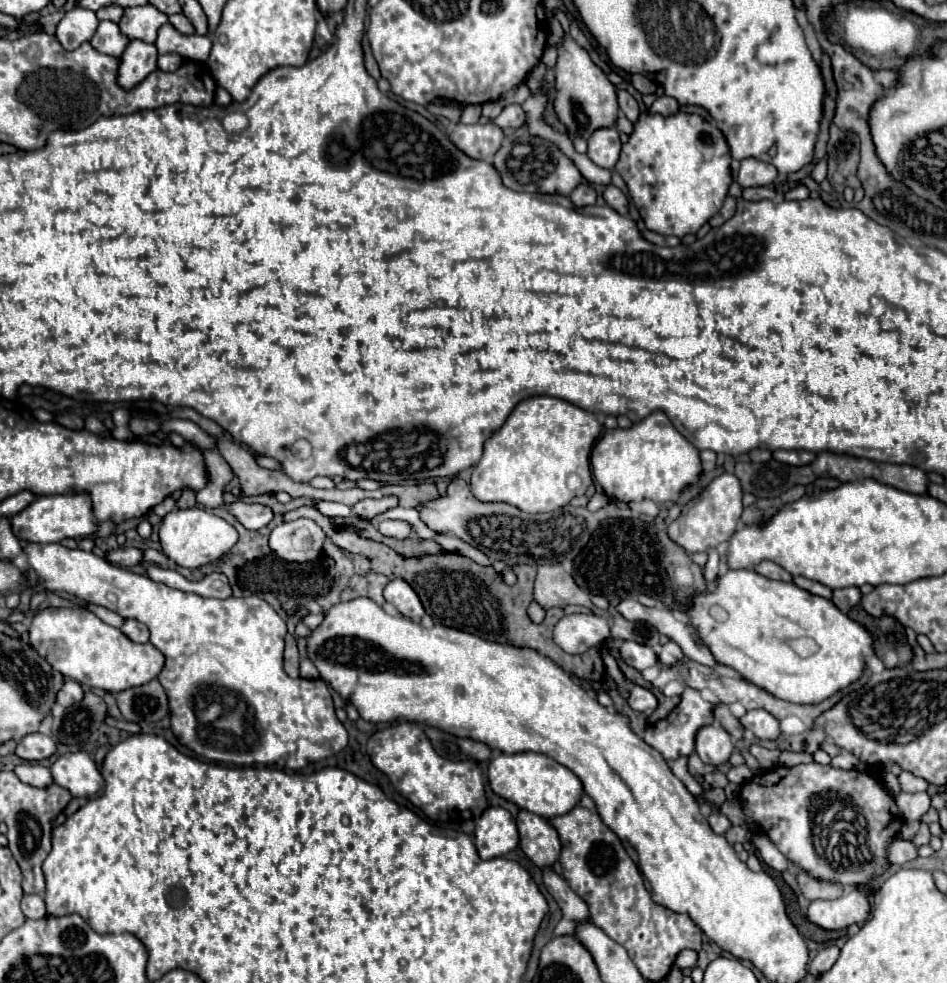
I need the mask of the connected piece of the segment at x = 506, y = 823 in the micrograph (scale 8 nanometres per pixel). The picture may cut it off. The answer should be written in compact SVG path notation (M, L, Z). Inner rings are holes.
M488 807L476 821L474 843L482 859L494 859L510 853L518 845L518 829L510 811Z

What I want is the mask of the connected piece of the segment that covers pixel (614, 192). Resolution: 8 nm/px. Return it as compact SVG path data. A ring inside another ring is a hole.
M606 189L604 191L604 201L616 209L620 215L628 215L628 199L620 189Z

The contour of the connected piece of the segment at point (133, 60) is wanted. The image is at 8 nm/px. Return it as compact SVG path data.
M134 39L122 55L118 83L122 83L122 87L134 87L134 83L140 83L150 71L156 69L156 61L158 61L156 45Z

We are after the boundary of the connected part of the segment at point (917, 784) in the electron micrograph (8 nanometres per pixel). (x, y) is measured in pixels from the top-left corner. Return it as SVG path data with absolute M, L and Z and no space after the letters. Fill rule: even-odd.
M902 771L898 776L901 790L904 793L918 793L918 791L926 791L928 789L928 781L922 777L914 777L912 773Z

